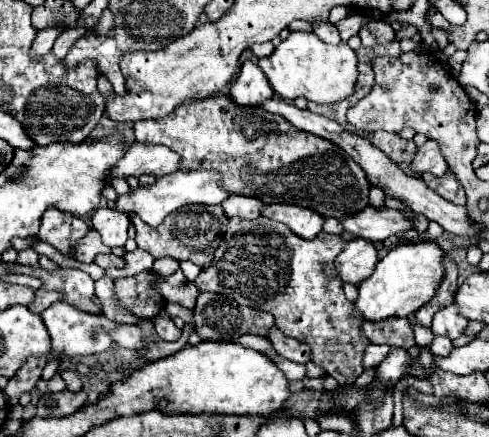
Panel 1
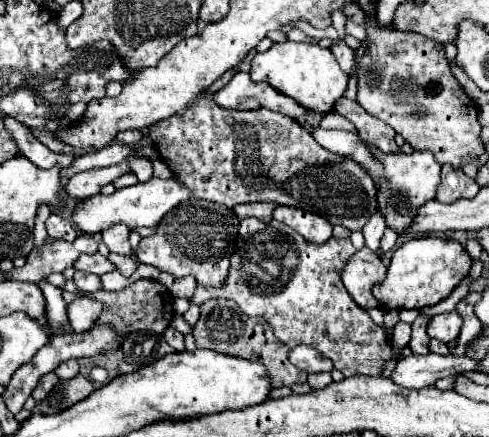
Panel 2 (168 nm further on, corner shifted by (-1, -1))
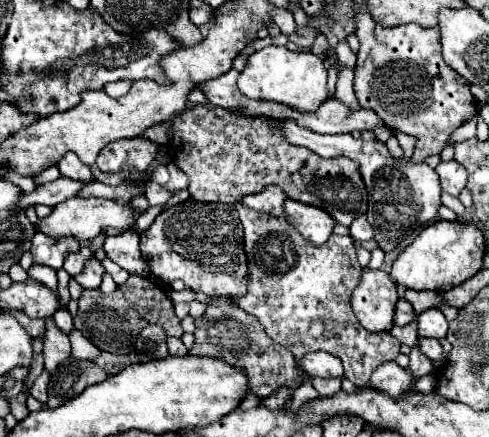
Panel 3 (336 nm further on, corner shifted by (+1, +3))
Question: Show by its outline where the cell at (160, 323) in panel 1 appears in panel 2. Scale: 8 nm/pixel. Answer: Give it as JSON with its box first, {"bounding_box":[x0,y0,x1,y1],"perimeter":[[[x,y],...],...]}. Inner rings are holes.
{"bounding_box":[163,326,185,352],"perimeter":[[[169,326],[165,332],[163,332],[163,338],[167,340],[169,346],[173,346],[177,352],[183,352],[185,346],[183,346],[183,334],[177,332],[173,326]]]}

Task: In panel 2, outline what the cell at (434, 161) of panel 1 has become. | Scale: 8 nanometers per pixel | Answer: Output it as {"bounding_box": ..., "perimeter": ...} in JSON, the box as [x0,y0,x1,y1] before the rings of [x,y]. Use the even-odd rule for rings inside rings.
{"bounding_box":[373,148,441,232],"perimeter":[[[373,148],[375,156],[383,162],[385,174],[381,178],[381,186],[377,190],[377,200],[379,200],[379,210],[387,218],[387,226],[393,228],[395,232],[401,232],[405,226],[411,224],[413,216],[417,210],[423,206],[423,202],[435,198],[435,188],[441,182],[441,164],[435,162],[435,156],[425,152],[413,152],[413,154],[383,154],[381,150]]]}

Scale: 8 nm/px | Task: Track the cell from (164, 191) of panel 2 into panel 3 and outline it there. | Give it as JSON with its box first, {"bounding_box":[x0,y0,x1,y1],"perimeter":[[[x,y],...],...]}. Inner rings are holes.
{"bounding_box":[37,198,133,240],"perimeter":[[[71,198],[71,200],[65,200],[61,204],[57,204],[53,208],[53,212],[45,218],[45,220],[39,220],[37,222],[37,230],[51,236],[51,238],[57,238],[57,236],[73,236],[73,238],[79,238],[79,240],[93,240],[99,232],[107,230],[107,228],[131,228],[133,224],[133,208],[131,204],[125,204],[125,206],[119,206],[117,202],[113,200],[103,200],[103,198]]]}

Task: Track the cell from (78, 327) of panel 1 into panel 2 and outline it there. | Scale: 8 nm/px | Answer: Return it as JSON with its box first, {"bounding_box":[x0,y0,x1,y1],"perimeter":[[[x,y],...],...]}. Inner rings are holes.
{"bounding_box":[39,280,73,334],"perimeter":[[[47,280],[39,282],[39,288],[41,288],[41,292],[45,294],[45,300],[47,300],[45,318],[47,318],[47,326],[51,328],[51,332],[53,334],[73,332],[73,328],[69,324],[69,318],[67,318],[67,304],[61,296],[61,290],[57,286],[49,284]]]}

